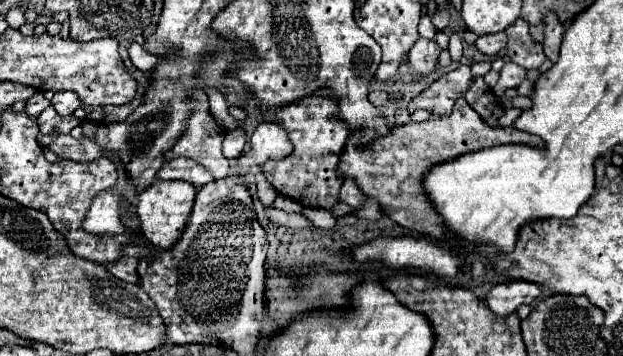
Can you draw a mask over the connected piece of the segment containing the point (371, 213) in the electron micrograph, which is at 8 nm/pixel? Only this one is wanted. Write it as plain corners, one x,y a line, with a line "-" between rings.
369,198
369,200
365,202
365,206
363,206
361,210
355,212
355,216
359,216
359,218
367,218
367,220
379,220
379,218
383,216
383,210
381,210
381,206
379,206
377,200

